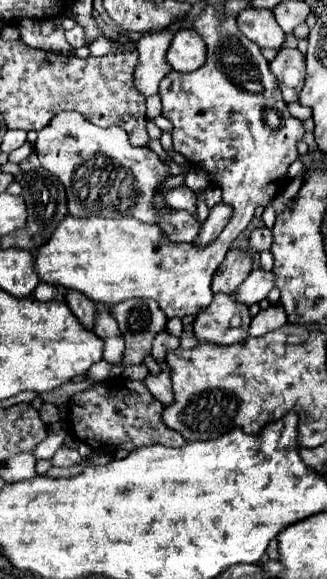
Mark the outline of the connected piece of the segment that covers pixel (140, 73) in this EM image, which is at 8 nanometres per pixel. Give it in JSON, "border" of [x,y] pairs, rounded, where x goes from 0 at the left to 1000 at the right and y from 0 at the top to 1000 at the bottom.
{"border":[[[554,28],[541,35],[541,41],[523,41],[523,48],[450,55],[413,76],[419,90],[425,90],[425,107],[413,117],[413,149],[443,166],[480,162],[486,142],[498,138],[498,131],[511,131],[523,124],[523,114],[511,111],[505,93],[511,93],[511,83],[523,76],[535,55],[554,52],[566,45],[566,38],[572,38],[572,28]]]}

